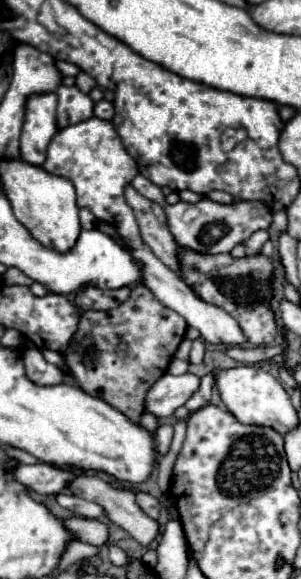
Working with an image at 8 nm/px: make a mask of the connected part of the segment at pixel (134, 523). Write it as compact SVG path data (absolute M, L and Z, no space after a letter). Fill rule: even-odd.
M76 476L66 486L72 494L104 506L108 518L148 546L158 536L158 522L148 518L136 504L132 490L114 488L96 476Z

